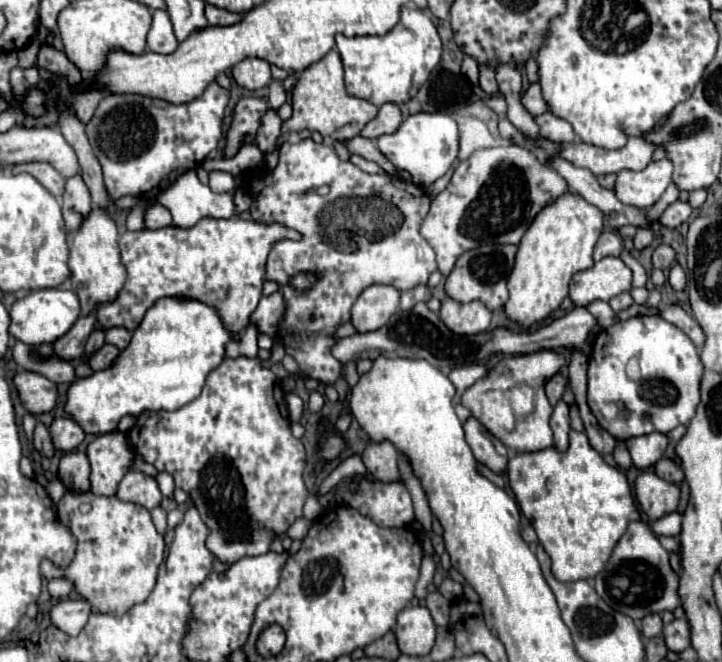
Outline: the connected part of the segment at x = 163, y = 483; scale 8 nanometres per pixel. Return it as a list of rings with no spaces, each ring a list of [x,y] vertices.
[[[160,471],[156,475],[156,481],[158,481],[160,489],[162,489],[162,495],[164,497],[172,497],[172,491],[174,491],[174,479],[172,479],[172,475],[166,473],[166,471]]]

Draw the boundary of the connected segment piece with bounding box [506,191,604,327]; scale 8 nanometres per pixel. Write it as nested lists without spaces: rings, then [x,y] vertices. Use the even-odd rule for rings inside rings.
[[[564,193],[554,203],[546,205],[530,229],[522,237],[516,253],[514,273],[508,281],[510,299],[506,301],[506,313],[510,319],[518,321],[524,327],[544,321],[550,313],[554,313],[562,299],[568,297],[568,285],[574,273],[582,269],[590,269],[594,265],[592,253],[596,241],[604,229],[604,213],[584,201],[578,193]]]

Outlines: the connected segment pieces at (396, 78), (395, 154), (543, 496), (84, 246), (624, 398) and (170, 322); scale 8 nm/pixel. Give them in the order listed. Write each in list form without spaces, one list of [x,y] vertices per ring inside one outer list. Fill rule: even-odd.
[[[404,5],[400,9],[400,23],[398,25],[382,37],[378,37],[378,35],[374,35],[374,37],[336,35],[336,47],[342,55],[344,73],[346,73],[346,77],[344,77],[346,91],[350,95],[362,97],[378,107],[386,101],[394,101],[394,103],[408,101],[408,89],[410,89],[412,73],[414,73],[408,43],[412,41],[416,29],[424,29],[424,15],[418,7]]]
[[[416,113],[416,115],[410,115],[402,121],[402,125],[390,133],[390,135],[382,135],[376,139],[378,143],[378,149],[380,153],[396,167],[396,169],[404,169],[412,175],[414,183],[428,189],[438,177],[442,177],[450,167],[452,163],[456,161],[458,157],[458,123],[454,121],[452,115],[448,113]]]
[[[570,431],[570,447],[568,447],[566,453],[558,453],[554,447],[548,447],[548,449],[542,449],[542,451],[536,451],[536,453],[518,453],[518,455],[514,455],[514,457],[508,461],[508,483],[510,483],[510,487],[512,487],[512,491],[514,491],[514,495],[516,495],[516,501],[518,501],[520,509],[522,509],[522,513],[524,513],[524,515],[530,519],[530,523],[534,525],[541,546],[544,547],[544,551],[550,555],[550,559],[552,559],[552,573],[554,573],[554,577],[556,577],[558,581],[578,581],[578,579],[596,577],[596,575],[606,567],[606,563],[608,563],[608,559],[610,559],[610,555],[612,555],[612,551],[614,551],[614,547],[616,547],[616,543],[620,541],[620,537],[624,535],[624,531],[628,529],[628,525],[630,525],[632,521],[642,521],[642,515],[640,515],[640,511],[638,511],[638,507],[636,507],[636,503],[634,503],[634,499],[632,499],[630,483],[628,483],[628,479],[626,479],[626,473],[624,473],[622,469],[618,469],[618,467],[608,465],[608,463],[604,461],[604,457],[590,445],[586,433]]]
[[[92,207],[86,219],[82,221],[80,229],[72,237],[72,249],[70,249],[70,261],[68,267],[72,271],[72,285],[74,291],[80,297],[82,313],[90,313],[94,305],[102,305],[106,297],[116,297],[118,289],[122,289],[126,281],[126,267],[120,259],[120,247],[118,247],[118,227],[116,227],[116,215],[108,207]]]
[[[660,315],[632,317],[604,329],[592,343],[590,365],[588,365],[588,405],[592,413],[598,417],[602,429],[606,429],[616,439],[630,439],[654,431],[668,433],[676,425],[680,423],[686,425],[694,417],[696,405],[700,403],[702,371],[704,367],[698,349],[682,329],[664,321]],[[632,357],[640,361],[642,369],[640,381],[632,381],[626,377],[626,363]]]
[[[166,297],[158,301],[154,309],[146,311],[146,317],[134,331],[132,341],[124,351],[120,351],[120,355],[108,369],[94,371],[88,377],[78,377],[70,385],[64,411],[82,427],[84,433],[92,435],[110,433],[112,429],[116,429],[118,421],[124,415],[138,417],[144,411],[160,411],[160,409],[176,411],[200,395],[210,369],[218,367],[224,361],[224,345],[228,343],[228,339],[230,333],[224,329],[218,313],[214,313],[212,307],[200,301],[182,301]]]

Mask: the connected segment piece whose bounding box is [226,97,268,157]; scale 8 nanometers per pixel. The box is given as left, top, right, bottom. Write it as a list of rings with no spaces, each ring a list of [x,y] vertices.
[[[250,97],[238,101],[234,111],[234,121],[226,135],[226,157],[234,157],[242,145],[254,143],[258,121],[262,113],[266,113],[266,109],[268,101],[264,97]]]

